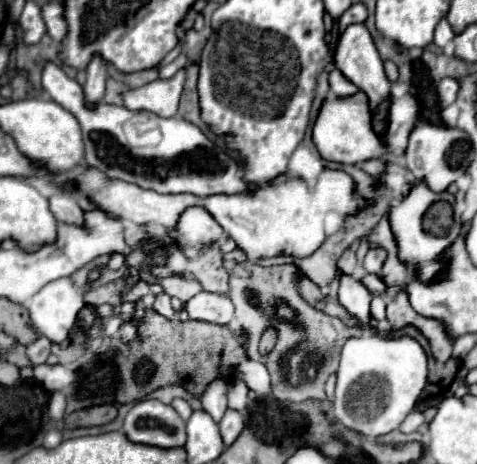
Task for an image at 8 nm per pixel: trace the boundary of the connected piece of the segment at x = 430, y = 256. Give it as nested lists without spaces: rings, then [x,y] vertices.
[[[416,183],[412,187],[412,191],[408,193],[408,197],[402,199],[402,203],[398,207],[392,207],[390,209],[390,225],[392,225],[392,233],[398,241],[398,249],[400,249],[400,259],[408,265],[412,265],[414,273],[418,275],[420,281],[430,281],[434,279],[440,271],[442,271],[442,265],[444,265],[444,259],[438,259],[442,255],[442,251],[460,235],[460,223],[454,223],[458,227],[450,227],[446,235],[432,235],[424,229],[422,225],[422,219],[424,219],[424,199],[450,199],[454,201],[454,197],[450,193],[432,193],[424,183]]]

